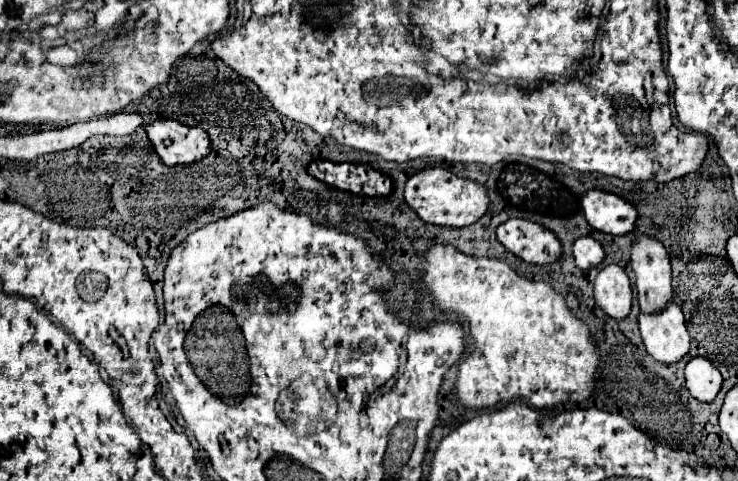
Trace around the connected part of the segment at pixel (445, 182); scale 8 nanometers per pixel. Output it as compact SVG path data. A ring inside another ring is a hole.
M424 168L412 174L404 190L406 204L428 224L462 228L480 220L488 208L486 188L474 180L460 178L446 168Z

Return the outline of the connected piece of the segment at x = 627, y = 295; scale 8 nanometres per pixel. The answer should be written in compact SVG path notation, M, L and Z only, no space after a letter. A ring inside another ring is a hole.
M618 264L604 266L594 280L596 304L612 318L624 318L632 306L632 290L626 272Z

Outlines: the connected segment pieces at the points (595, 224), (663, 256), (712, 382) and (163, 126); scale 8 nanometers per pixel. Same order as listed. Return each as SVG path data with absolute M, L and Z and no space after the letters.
M588 190L580 204L588 224L600 232L620 236L634 230L636 208L612 192Z
M640 234L630 246L630 264L636 276L638 300L642 312L656 312L672 300L670 258L664 244L652 236Z
M692 358L684 368L686 388L700 402L712 402L722 386L722 374L706 358Z
M156 120L154 124L146 126L146 134L148 134L148 140L154 146L154 152L160 156L160 160L166 166L192 164L192 162L200 160L202 156L206 156L210 152L210 138L208 138L208 134L204 130L184 126L184 124L176 122L176 120Z

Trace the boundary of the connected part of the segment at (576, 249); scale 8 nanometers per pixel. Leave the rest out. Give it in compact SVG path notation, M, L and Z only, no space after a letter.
M592 236L578 238L574 242L574 246L572 246L572 254L574 254L576 266L582 268L582 270L588 270L588 268L598 266L602 262L602 258L604 258L602 244L598 240L594 240Z

